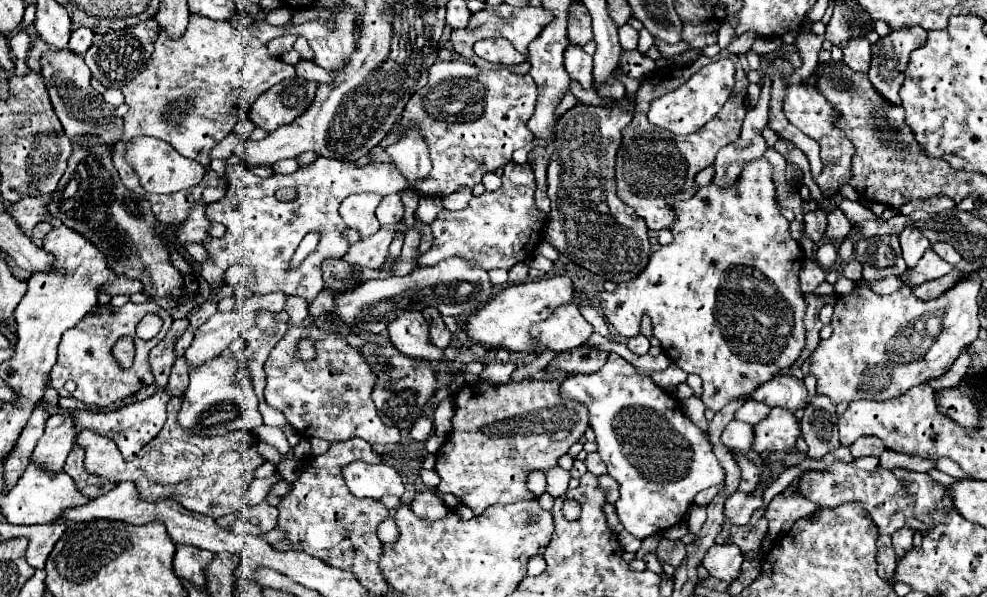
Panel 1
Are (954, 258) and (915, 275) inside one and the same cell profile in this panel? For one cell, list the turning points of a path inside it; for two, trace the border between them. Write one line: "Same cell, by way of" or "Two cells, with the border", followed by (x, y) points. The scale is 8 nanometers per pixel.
Two cells, with the border (930, 248), (938, 257), (940, 257), (940, 259), (943, 259), (946, 263), (949, 263), (950, 265), (956, 267)

